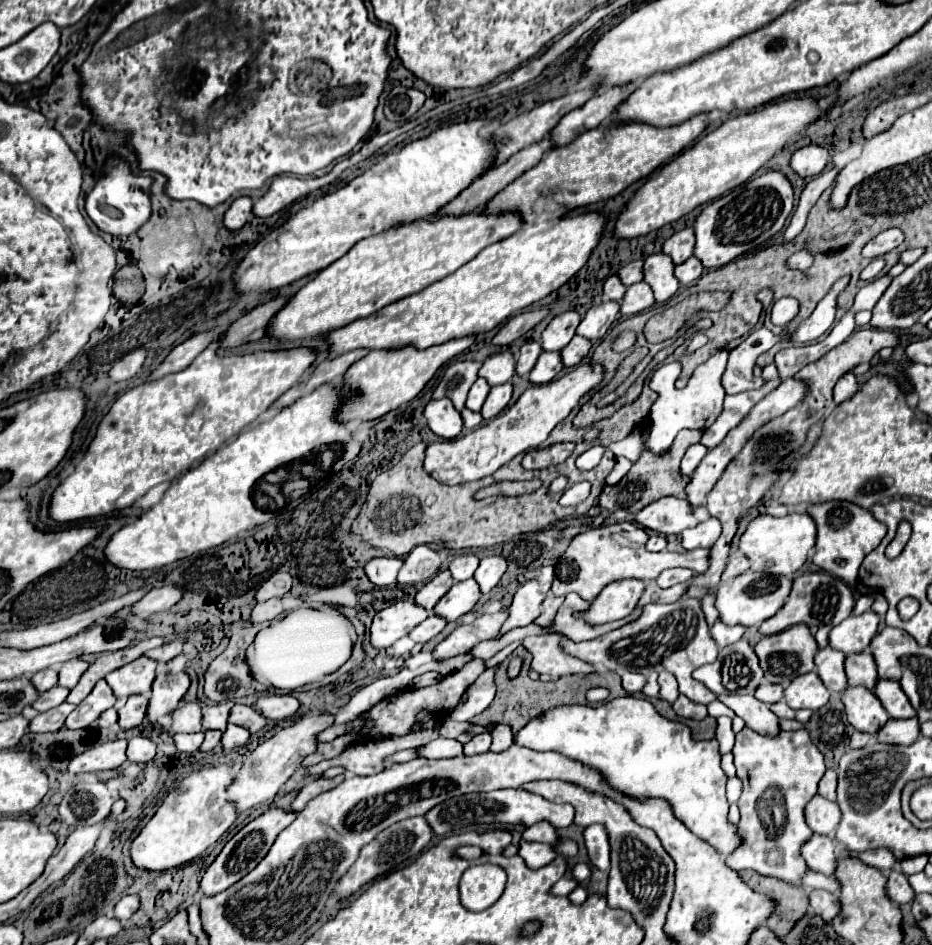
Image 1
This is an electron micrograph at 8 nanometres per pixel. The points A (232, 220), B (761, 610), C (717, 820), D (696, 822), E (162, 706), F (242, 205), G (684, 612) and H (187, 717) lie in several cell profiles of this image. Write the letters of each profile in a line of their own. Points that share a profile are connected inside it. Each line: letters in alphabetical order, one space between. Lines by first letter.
A F
B
C D
E
G
H

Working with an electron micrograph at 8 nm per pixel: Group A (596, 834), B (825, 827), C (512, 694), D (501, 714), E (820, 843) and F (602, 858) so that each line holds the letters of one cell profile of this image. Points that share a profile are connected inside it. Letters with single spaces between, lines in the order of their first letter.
A F
B
C D
E

